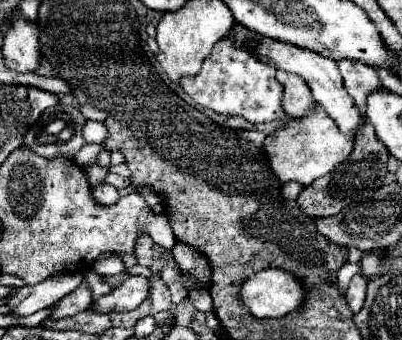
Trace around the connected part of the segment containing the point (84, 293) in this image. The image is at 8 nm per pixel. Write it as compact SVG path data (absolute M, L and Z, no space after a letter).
M81 283L77 287L77 291L73 291L73 295L65 295L65 299L59 301L59 307L53 311L51 317L61 319L61 317L71 317L77 315L81 311L85 311L87 307L91 307L93 299L91 299L91 289L87 283Z

